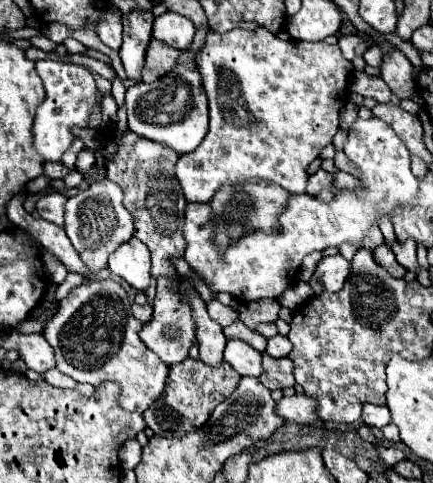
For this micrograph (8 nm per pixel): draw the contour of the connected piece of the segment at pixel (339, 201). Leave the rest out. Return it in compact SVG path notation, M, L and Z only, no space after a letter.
M357 119L349 129L345 155L361 169L361 191L343 189L343 193L331 203L321 203L317 197L307 193L291 195L287 211L279 217L279 235L251 233L231 243L225 257L219 257L217 247L213 245L215 223L211 219L211 207L205 207L205 203L189 203L185 211L185 261L219 293L231 293L239 301L277 299L293 283L293 275L299 271L305 255L327 247L339 247L341 243L359 243L363 231L367 231L371 223L377 223L381 213L391 215L391 211L407 203L407 199L415 197L417 179L409 167L411 155L407 147L403 147L401 139L381 119Z

